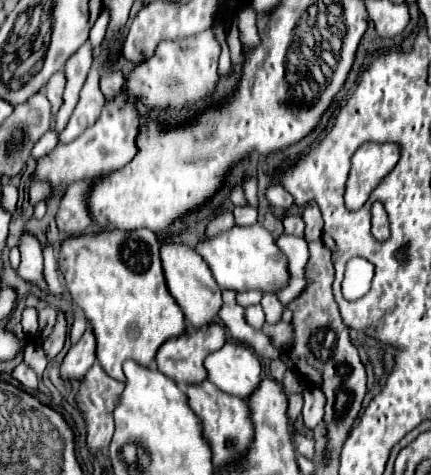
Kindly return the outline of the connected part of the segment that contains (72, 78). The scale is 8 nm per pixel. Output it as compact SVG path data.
M90 42L82 44L74 56L70 56L66 60L66 66L62 68L62 72L66 74L66 88L64 88L64 104L60 108L60 116L56 122L56 132L62 132L70 120L70 114L78 102L78 92L88 76L88 70L92 66L92 46Z

